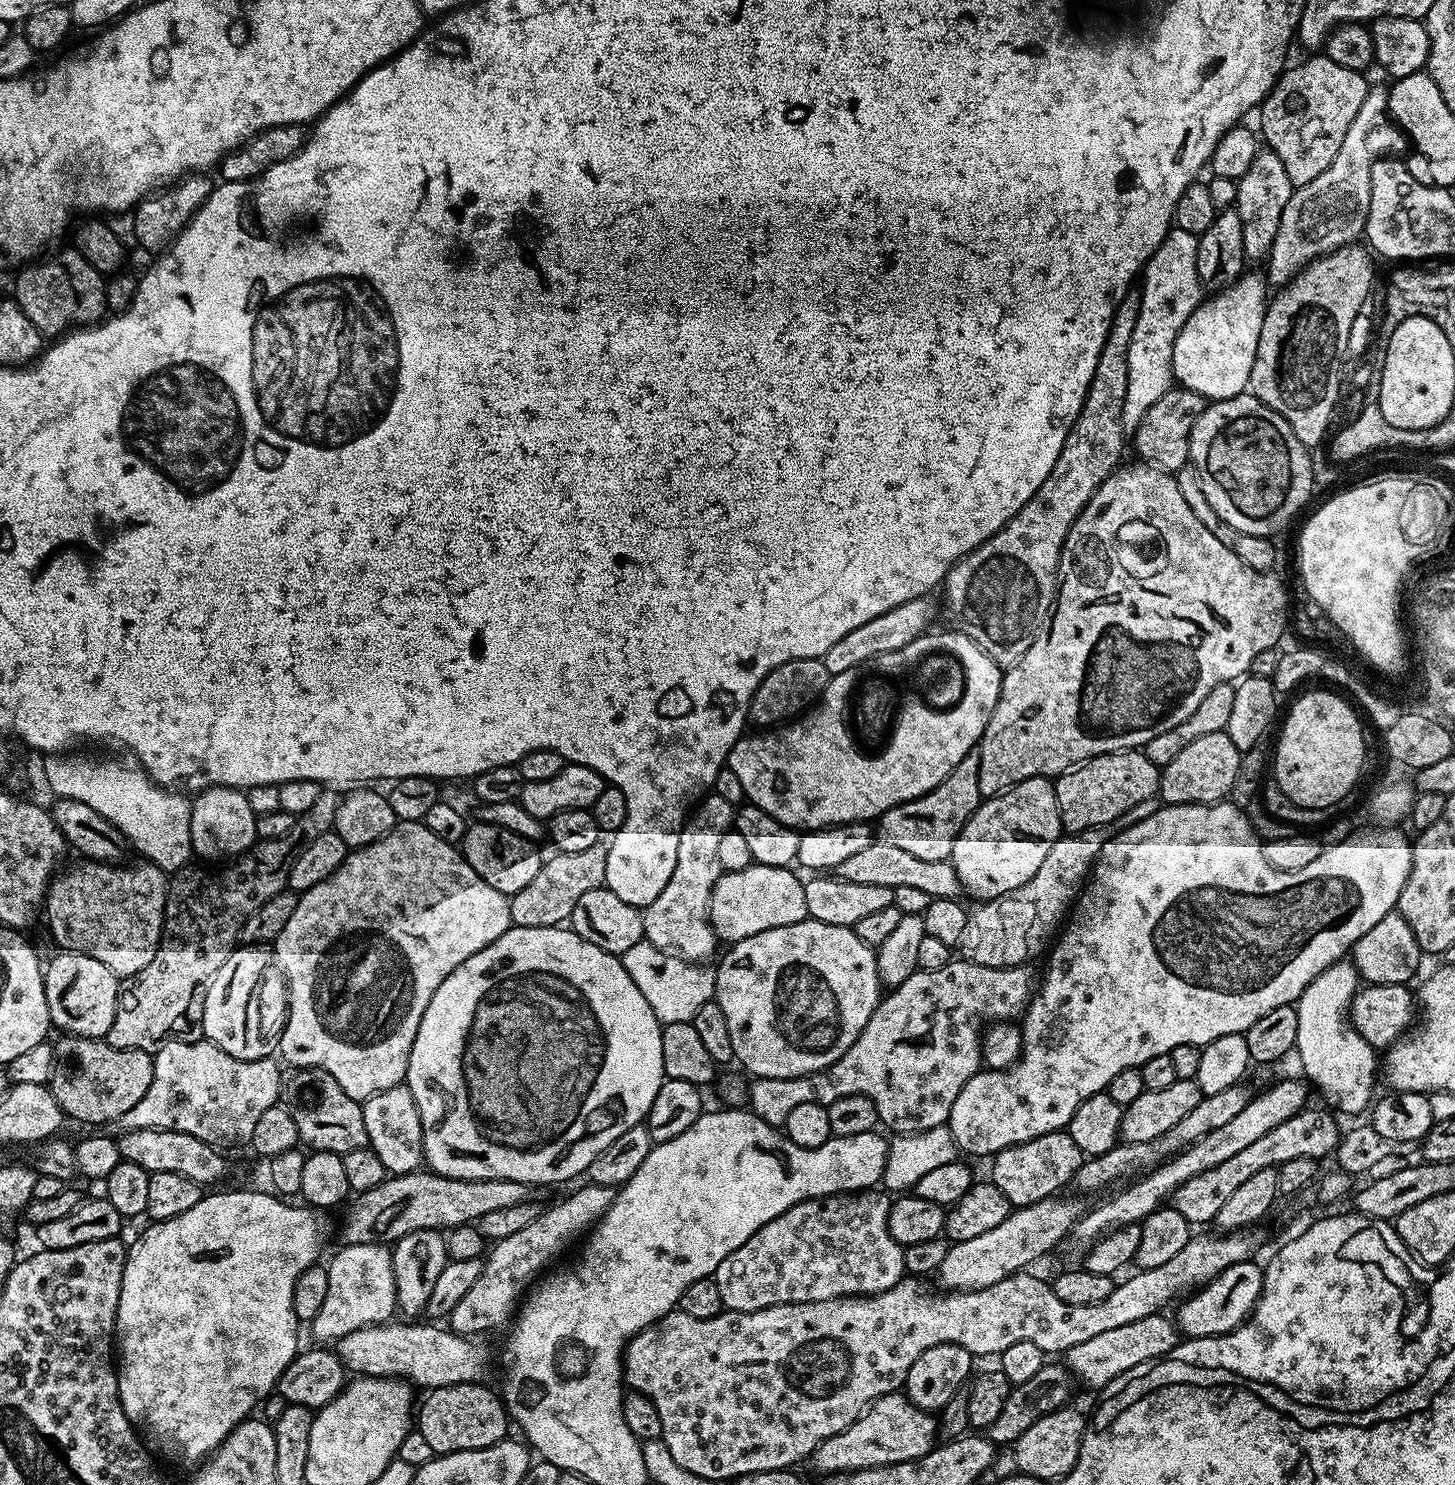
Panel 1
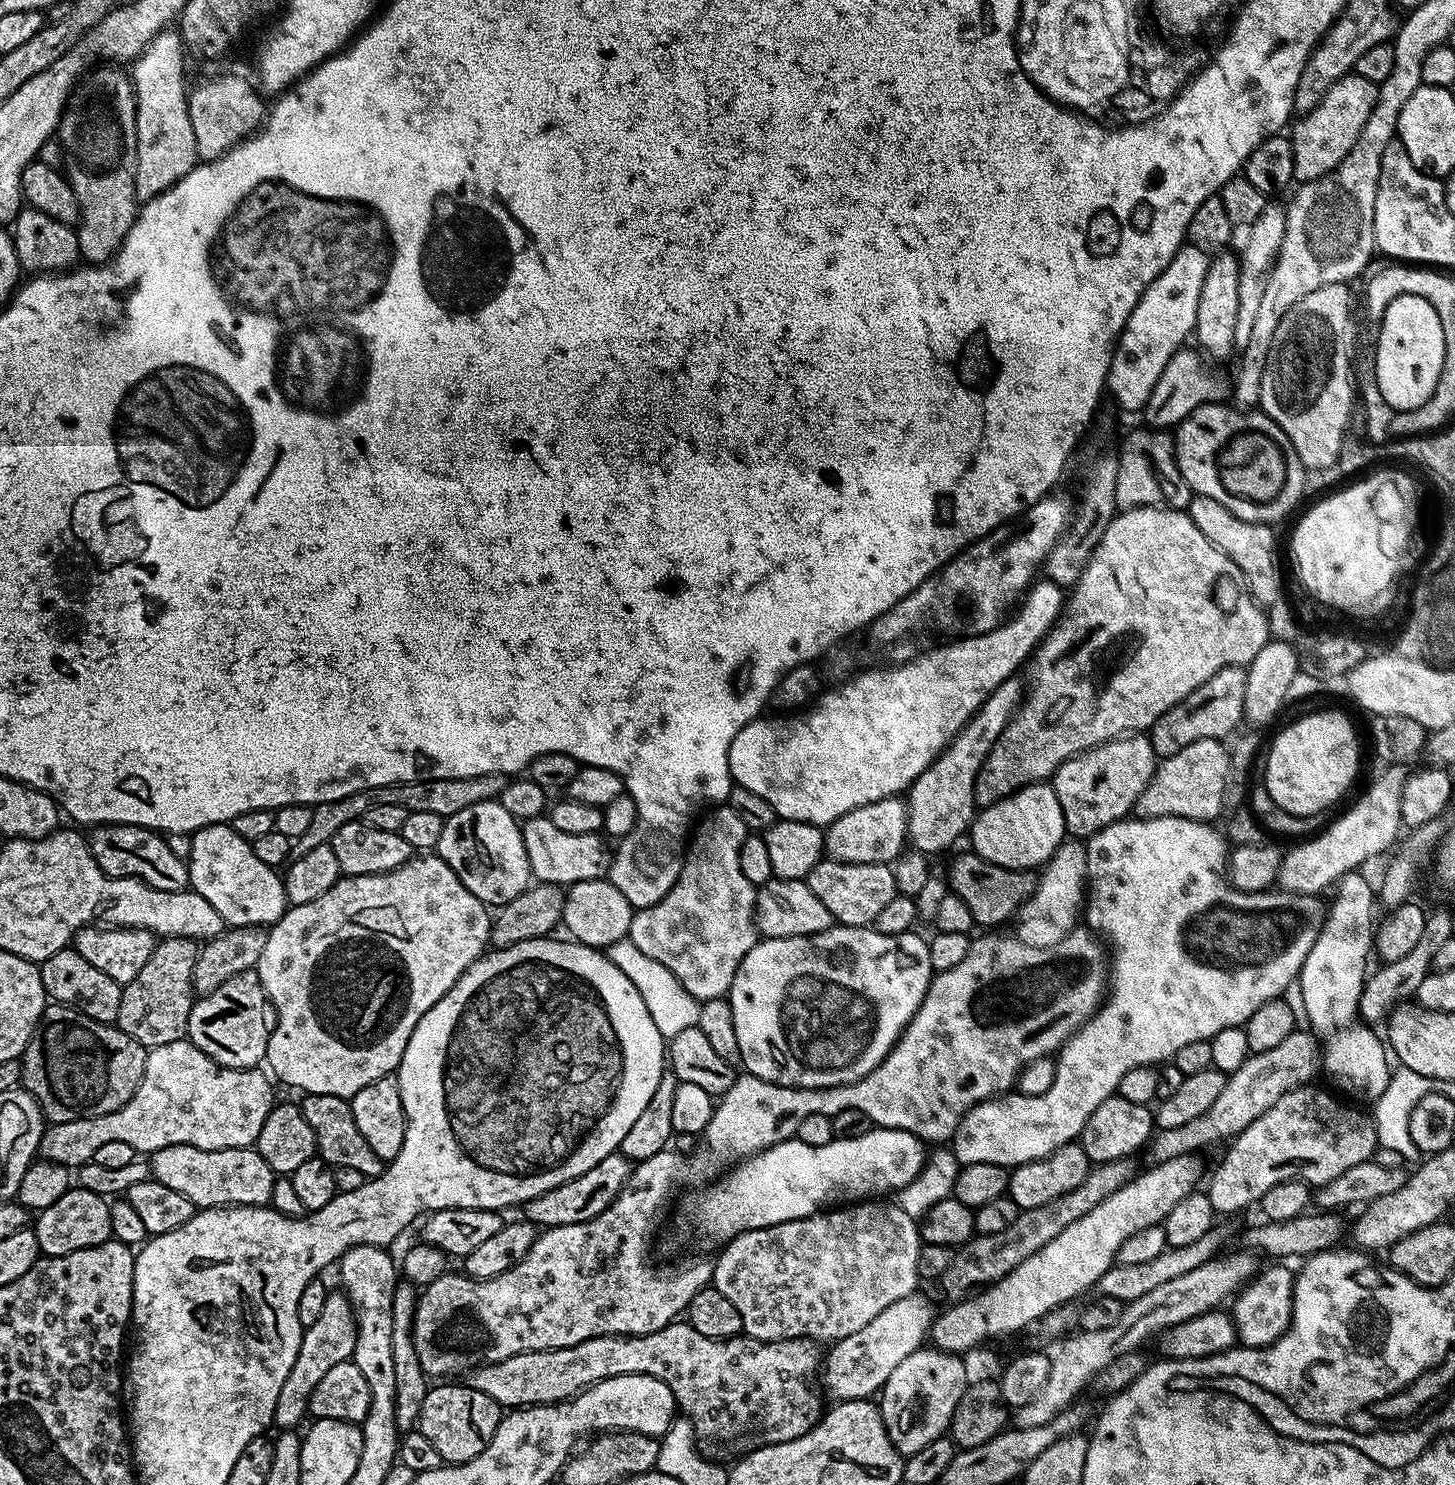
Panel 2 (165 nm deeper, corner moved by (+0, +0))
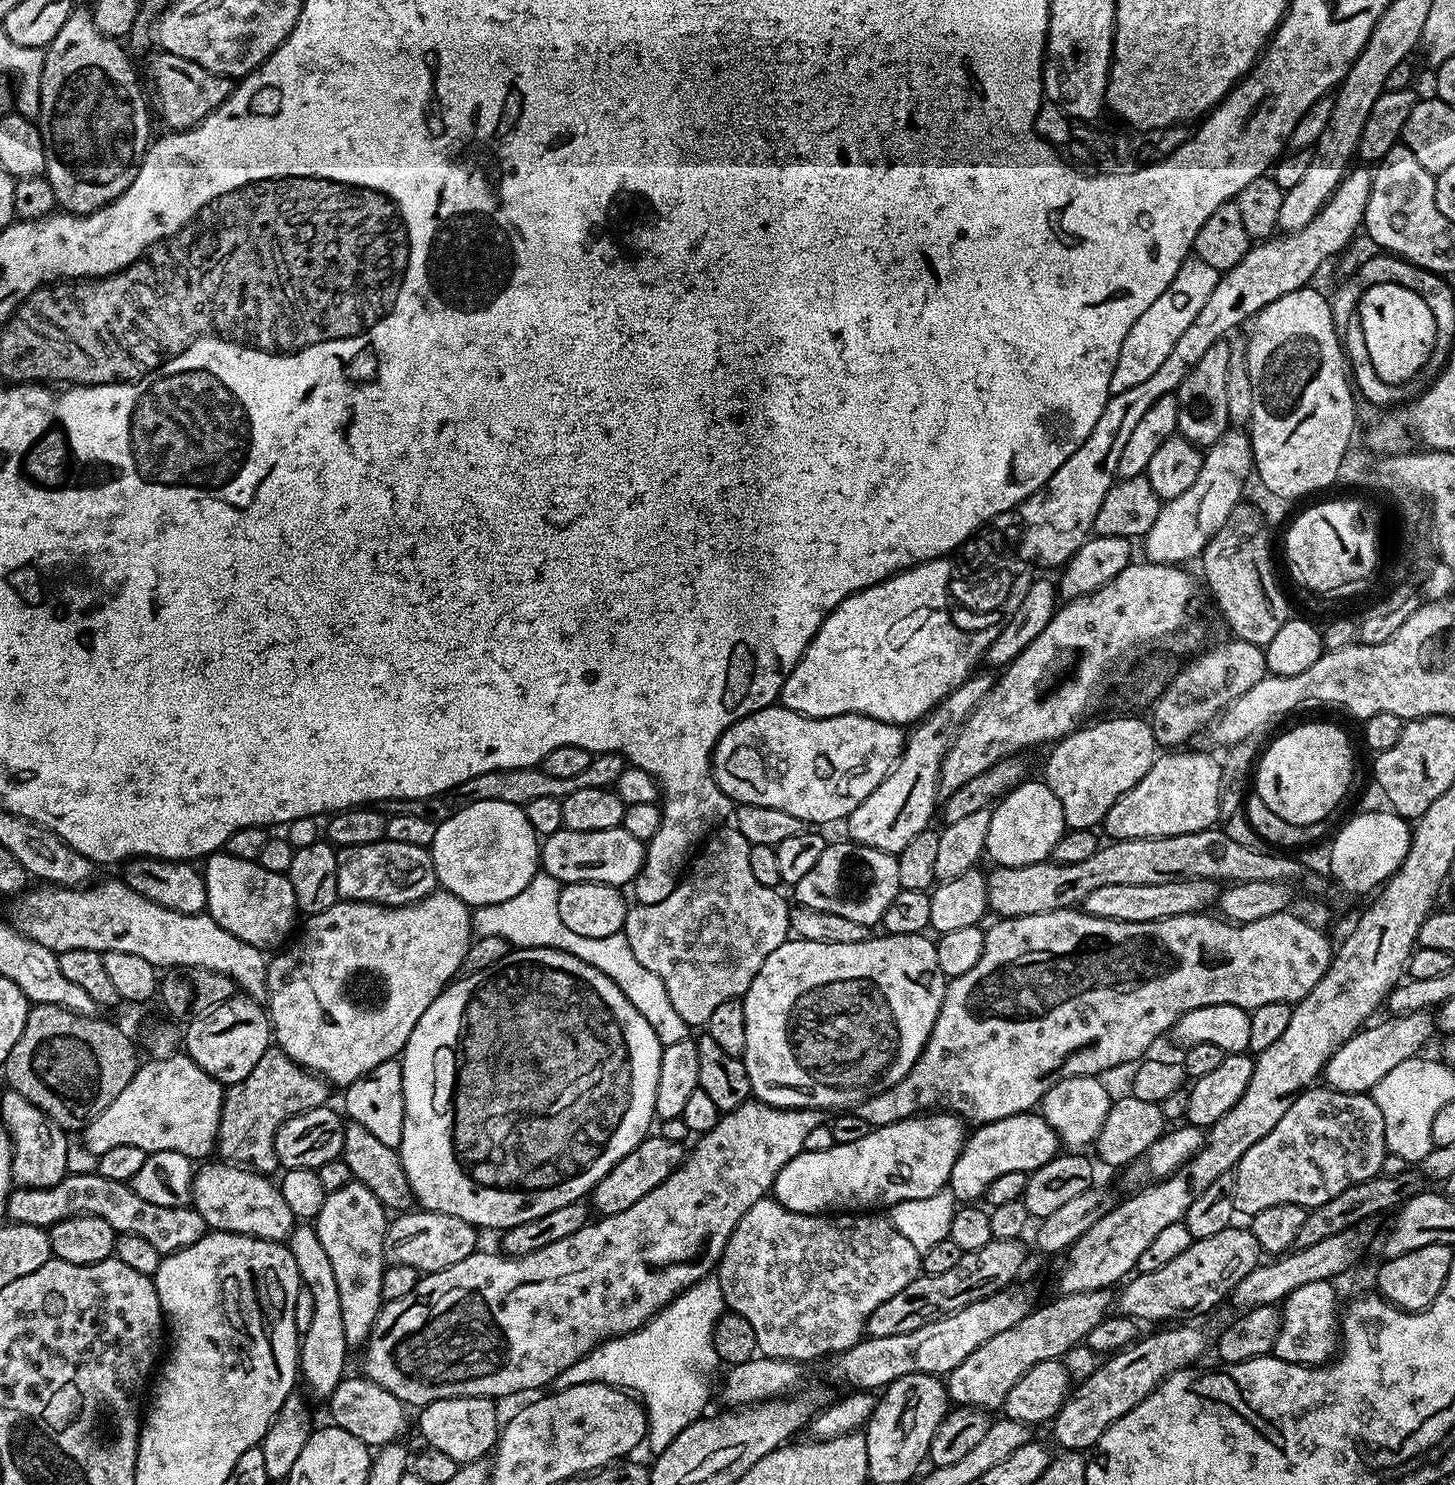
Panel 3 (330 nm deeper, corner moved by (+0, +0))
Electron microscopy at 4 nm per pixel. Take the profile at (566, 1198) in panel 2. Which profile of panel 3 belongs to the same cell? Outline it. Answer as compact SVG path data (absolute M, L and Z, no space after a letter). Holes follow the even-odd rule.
M649 1134L644 1137L643 1142L634 1146L626 1158L622 1158L607 1174L593 1186L590 1193L590 1204L593 1209L597 1208L600 1216L610 1214L622 1214L622 1210L627 1210L638 1202L638 1198L646 1198L654 1186L662 1186L670 1174L674 1174L684 1163L686 1148L684 1144L679 1144L673 1140L662 1138L658 1134Z

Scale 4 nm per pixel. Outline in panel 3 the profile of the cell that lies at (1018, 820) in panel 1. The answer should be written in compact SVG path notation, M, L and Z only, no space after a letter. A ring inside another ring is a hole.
M1025 779L1023 784L1001 796L992 808L990 830L986 830L984 850L987 859L993 860L993 865L1005 868L1045 863L1053 855L1057 842L1063 838L1066 825L1062 802L1054 798L1047 784L1036 780Z

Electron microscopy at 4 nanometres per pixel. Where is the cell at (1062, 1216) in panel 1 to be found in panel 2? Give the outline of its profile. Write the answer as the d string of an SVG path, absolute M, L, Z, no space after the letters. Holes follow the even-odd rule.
M913 1294L886 1306L878 1318L874 1318L868 1325L862 1326L858 1334L850 1334L846 1338L835 1341L832 1348L822 1360L822 1376L824 1372L824 1384L833 1397L833 1401L841 1400L867 1400L875 1397L883 1388L886 1378L894 1374L894 1369L899 1366L907 1356L914 1354L925 1343L926 1337L931 1333L934 1311L932 1304L921 1294Z

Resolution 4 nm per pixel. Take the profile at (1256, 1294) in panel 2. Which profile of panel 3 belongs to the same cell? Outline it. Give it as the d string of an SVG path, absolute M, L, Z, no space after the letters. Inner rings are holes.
M1332 1280L1322 1282L1306 1282L1306 1286L1298 1286L1282 1302L1280 1308L1280 1329L1278 1338L1274 1342L1271 1355L1277 1356L1291 1364L1307 1364L1309 1366L1323 1366L1337 1355L1338 1345L1342 1340L1340 1330L1340 1317L1342 1315L1342 1304L1336 1301L1336 1288Z

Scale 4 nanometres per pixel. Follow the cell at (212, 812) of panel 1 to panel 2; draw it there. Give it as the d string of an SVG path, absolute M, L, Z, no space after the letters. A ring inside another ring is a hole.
M231 823L206 826L191 833L191 837L192 845L186 861L191 891L202 894L202 898L206 898L206 902L218 910L225 925L233 928L264 928L280 921L282 914L290 907L281 873L258 859L249 840L239 836L232 829Z

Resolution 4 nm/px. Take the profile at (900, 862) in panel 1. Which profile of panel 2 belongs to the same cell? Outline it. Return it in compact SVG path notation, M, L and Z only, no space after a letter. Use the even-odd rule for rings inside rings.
M965 850L961 856L952 860L946 871L948 887L966 906L970 906L970 914L974 914L974 922L984 930L992 930L996 924L1004 924L1017 915L1021 906L1030 900L1037 886L1037 873L1022 868L1007 868L994 862L986 862L976 852Z

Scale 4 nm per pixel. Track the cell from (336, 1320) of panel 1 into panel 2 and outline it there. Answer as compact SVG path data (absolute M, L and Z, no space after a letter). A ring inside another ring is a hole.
M340 1290L329 1291L322 1306L322 1315L314 1322L314 1326L303 1329L298 1358L294 1358L294 1366L290 1366L290 1374L286 1374L286 1382L278 1394L278 1402L272 1415L277 1429L292 1430L300 1426L296 1424L305 1423L304 1416L309 1415L308 1399L314 1394L314 1386L318 1386L318 1382L322 1382L329 1370L338 1366L338 1362L352 1359L355 1341L356 1319L348 1297Z

